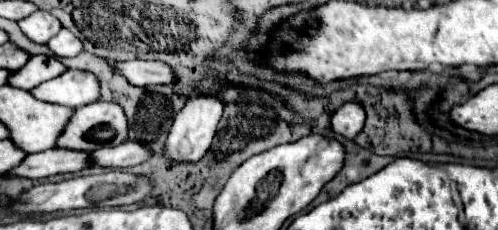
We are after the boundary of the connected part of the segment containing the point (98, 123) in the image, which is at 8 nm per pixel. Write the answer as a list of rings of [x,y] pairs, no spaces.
[[[95,101],[89,103],[81,109],[75,109],[71,119],[67,121],[65,129],[61,131],[55,147],[59,149],[71,149],[71,151],[87,151],[91,153],[93,149],[101,149],[105,145],[119,145],[127,139],[127,121],[125,113],[117,103],[107,103],[107,101]]]

